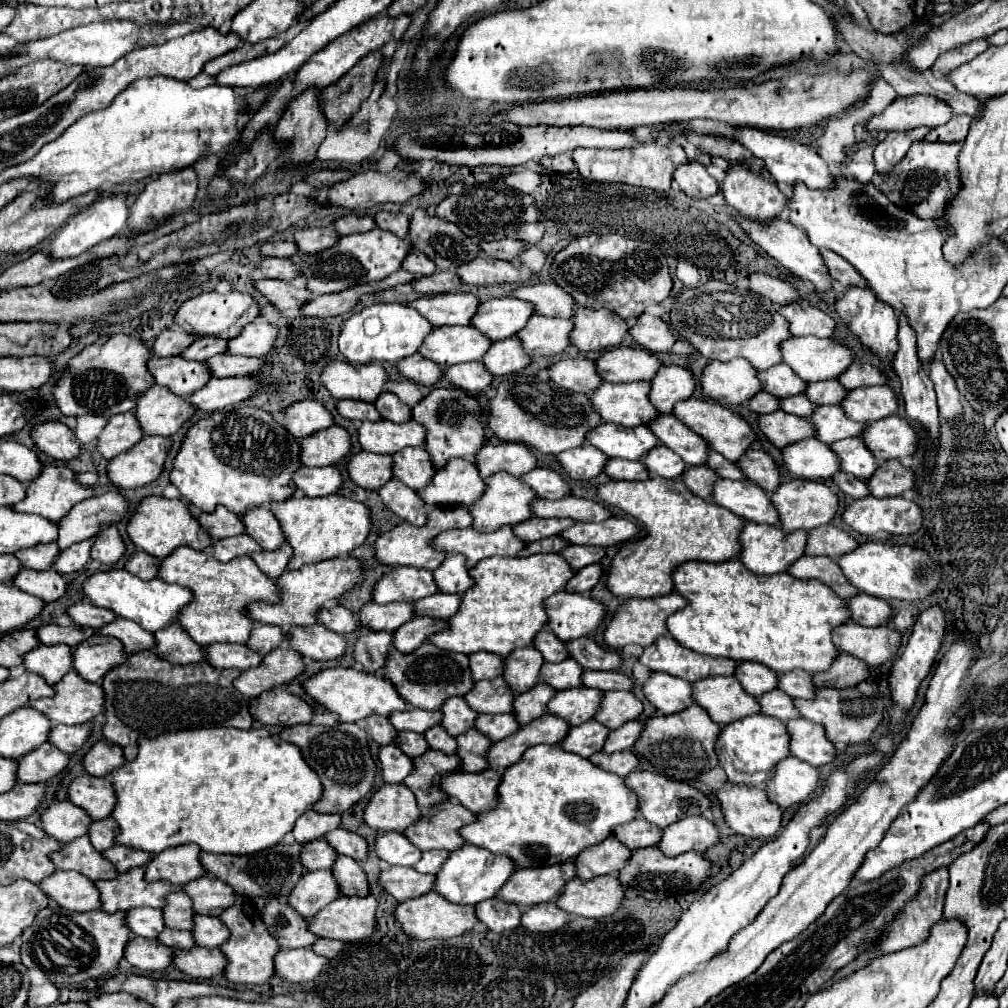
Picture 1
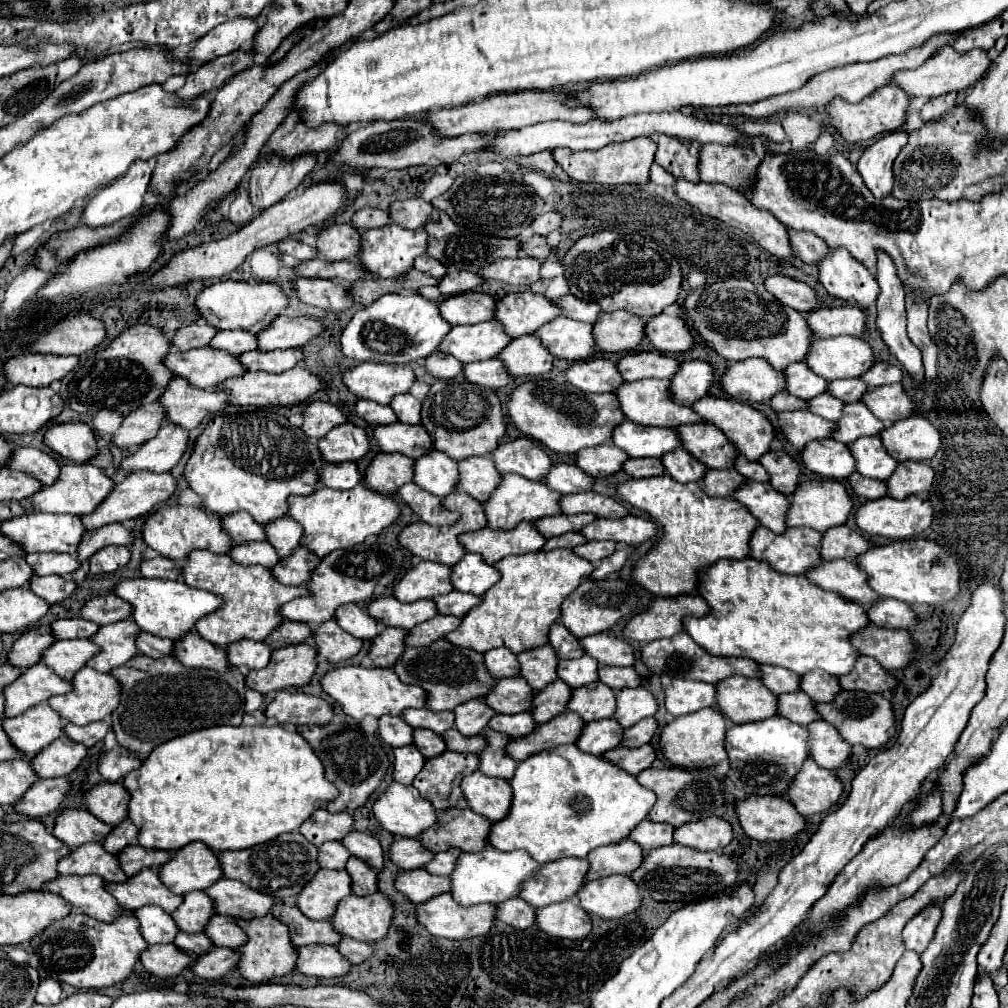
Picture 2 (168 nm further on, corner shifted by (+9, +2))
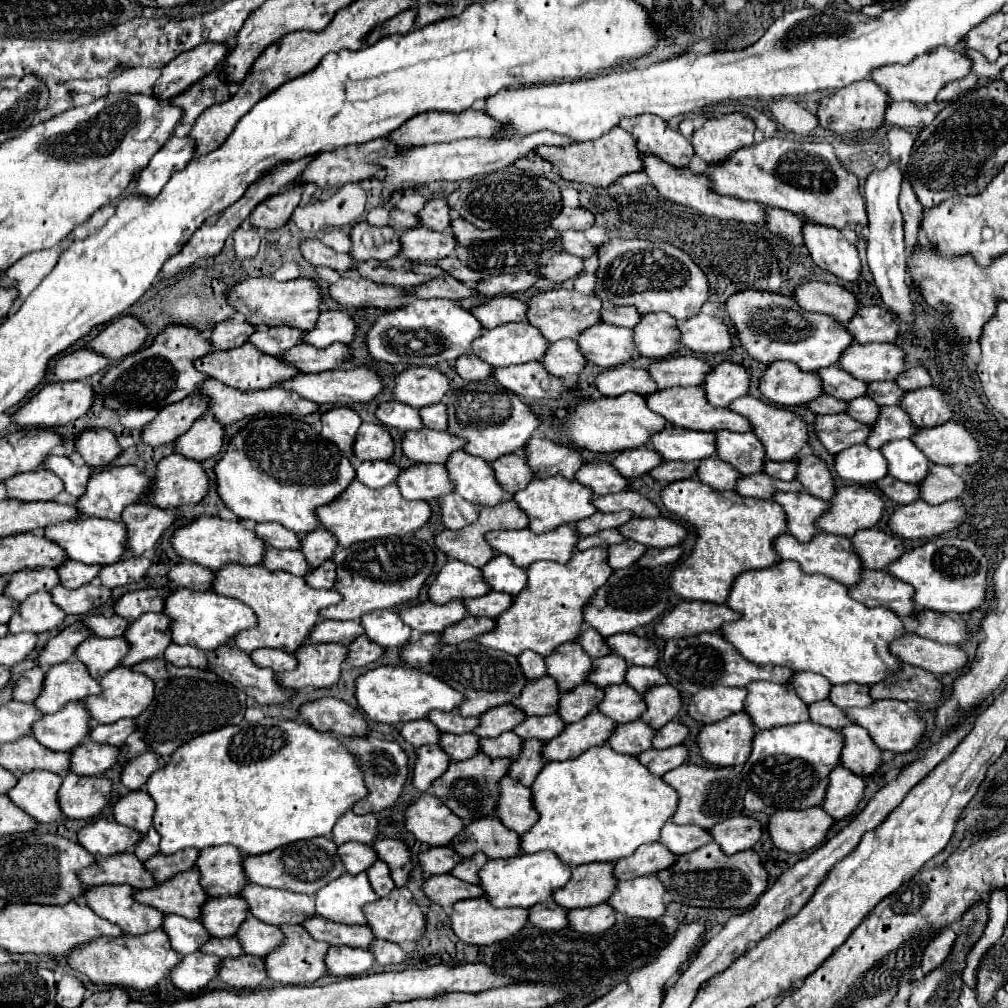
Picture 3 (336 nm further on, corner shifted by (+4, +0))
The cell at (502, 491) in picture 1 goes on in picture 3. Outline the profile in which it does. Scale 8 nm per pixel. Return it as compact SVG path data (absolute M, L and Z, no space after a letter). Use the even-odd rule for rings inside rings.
M554 475L554 477L548 477L548 479L532 479L526 489L512 495L518 509L524 511L526 517L528 517L528 529L534 531L534 533L552 531L560 525L576 523L580 519L594 515L596 507L590 503L592 497L594 497L594 493L588 487L578 485L576 481L562 479L560 475Z

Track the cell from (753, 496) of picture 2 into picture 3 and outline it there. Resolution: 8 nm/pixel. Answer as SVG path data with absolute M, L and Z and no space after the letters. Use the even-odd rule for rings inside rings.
M774 493L774 503L778 503L786 513L786 525L788 533L794 535L800 543L806 543L812 539L818 529L814 527L814 519L826 509L826 501L814 499L810 493Z

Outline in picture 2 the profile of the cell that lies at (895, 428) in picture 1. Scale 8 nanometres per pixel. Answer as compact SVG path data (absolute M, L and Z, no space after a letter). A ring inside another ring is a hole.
M919 415L889 425L879 437L889 455L897 461L933 459L941 445L939 429Z

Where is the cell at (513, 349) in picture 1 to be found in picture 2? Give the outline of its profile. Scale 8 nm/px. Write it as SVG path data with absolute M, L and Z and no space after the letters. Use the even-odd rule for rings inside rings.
M527 335L511 341L499 355L511 375L545 375L553 369L553 355L545 349L539 337Z

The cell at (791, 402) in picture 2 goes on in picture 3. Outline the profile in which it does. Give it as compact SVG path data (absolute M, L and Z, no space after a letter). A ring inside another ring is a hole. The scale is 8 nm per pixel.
M820 395L812 401L806 403L806 407L816 413L816 415L824 415L826 411L834 411L834 413L842 413L844 407L846 407L846 401L840 401L840 399L834 399L830 395Z

